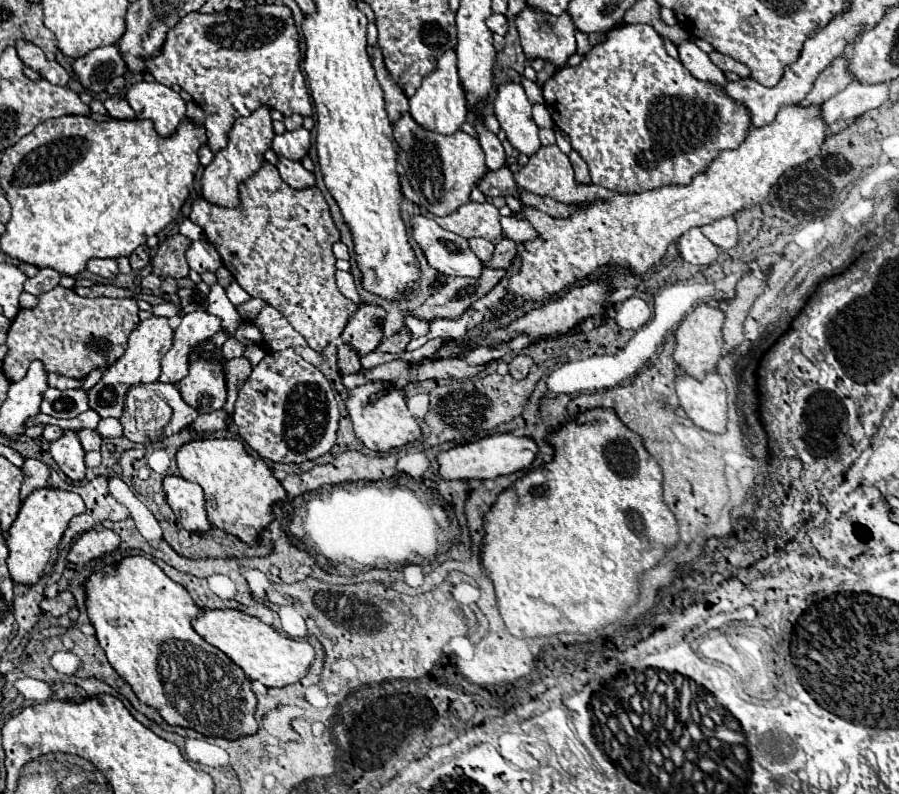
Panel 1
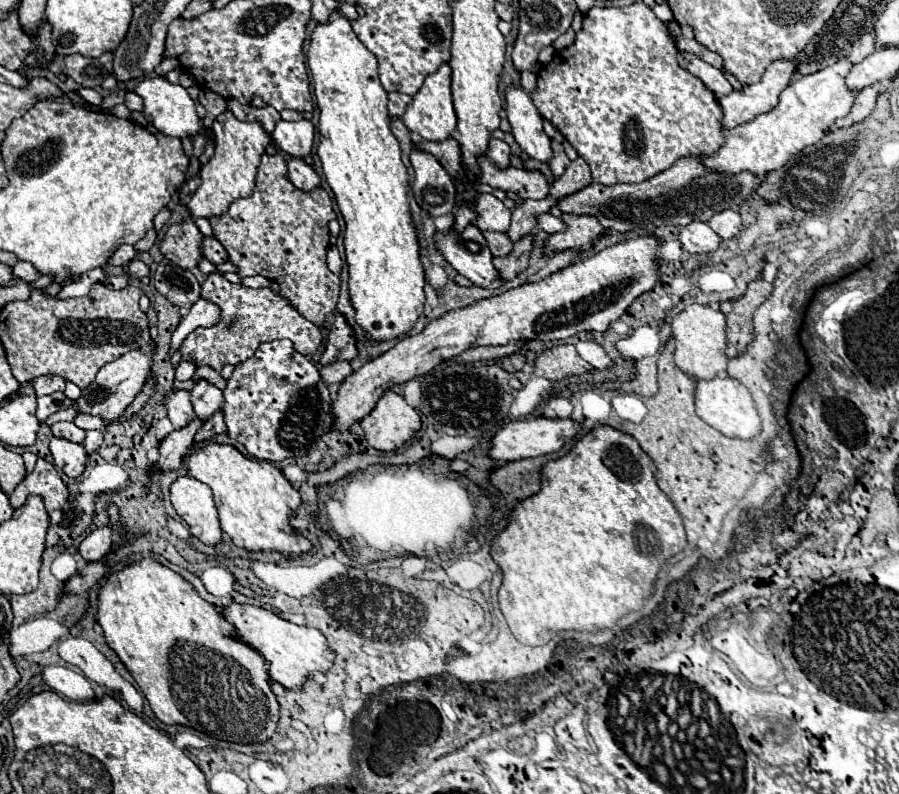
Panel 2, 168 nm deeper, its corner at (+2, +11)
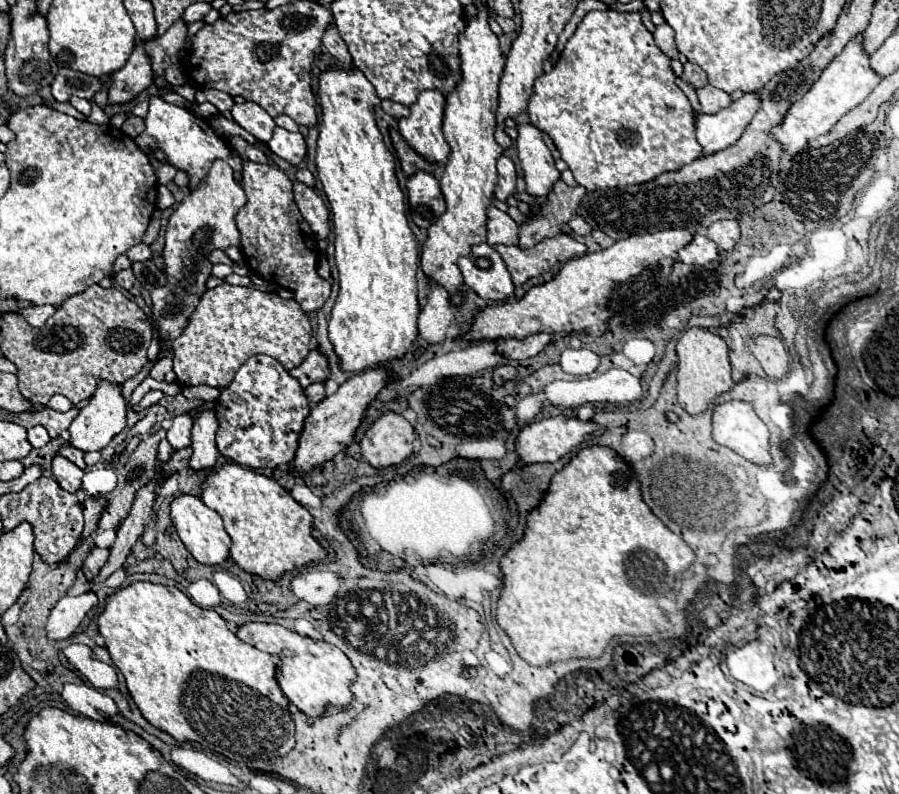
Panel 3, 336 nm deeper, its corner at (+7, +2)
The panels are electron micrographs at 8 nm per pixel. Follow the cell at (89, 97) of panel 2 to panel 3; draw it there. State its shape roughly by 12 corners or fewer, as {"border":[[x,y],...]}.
{"border":[[91,99],[92,111],[87,120],[110,125],[110,119]]}

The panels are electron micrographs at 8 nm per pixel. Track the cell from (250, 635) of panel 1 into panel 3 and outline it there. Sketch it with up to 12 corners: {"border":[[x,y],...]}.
{"border":[[243,623],[235,635],[281,655],[277,683],[317,717],[345,707],[355,669],[335,645],[277,623]]}

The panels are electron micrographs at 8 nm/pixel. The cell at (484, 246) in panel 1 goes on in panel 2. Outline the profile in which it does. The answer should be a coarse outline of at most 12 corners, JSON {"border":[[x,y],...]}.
{"border":[[484,232],[494,256],[508,256],[512,240],[502,232]]}

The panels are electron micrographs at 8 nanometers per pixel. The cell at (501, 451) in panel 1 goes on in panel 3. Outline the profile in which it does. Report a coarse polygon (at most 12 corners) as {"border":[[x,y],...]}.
{"border":[[549,417],[525,425],[521,463],[557,461],[603,433],[593,421]]}

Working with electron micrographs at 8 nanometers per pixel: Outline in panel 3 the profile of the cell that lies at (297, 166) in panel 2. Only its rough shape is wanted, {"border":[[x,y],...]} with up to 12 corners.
{"border":[[293,183],[293,195],[301,215],[327,239],[329,209],[305,183]]}

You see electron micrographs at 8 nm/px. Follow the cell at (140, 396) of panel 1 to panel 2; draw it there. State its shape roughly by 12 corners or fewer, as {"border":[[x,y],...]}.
{"border":[[186,390],[172,392],[164,404],[176,430],[196,418]]}

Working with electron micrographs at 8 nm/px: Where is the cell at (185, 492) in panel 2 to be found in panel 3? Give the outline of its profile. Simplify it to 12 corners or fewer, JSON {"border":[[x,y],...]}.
{"border":[[195,495],[171,503],[171,521],[199,563],[219,565],[231,539]]}

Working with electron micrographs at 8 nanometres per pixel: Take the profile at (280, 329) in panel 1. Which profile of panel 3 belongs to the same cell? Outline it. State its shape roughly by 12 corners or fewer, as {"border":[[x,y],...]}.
{"border":[[217,285],[173,341],[189,385],[227,387],[253,355],[295,369],[311,345],[295,299]]}

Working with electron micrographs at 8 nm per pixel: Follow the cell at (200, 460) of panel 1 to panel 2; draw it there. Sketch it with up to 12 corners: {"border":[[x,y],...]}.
{"border":[[210,442],[188,472],[210,486],[238,548],[302,554],[300,494],[274,464]]}

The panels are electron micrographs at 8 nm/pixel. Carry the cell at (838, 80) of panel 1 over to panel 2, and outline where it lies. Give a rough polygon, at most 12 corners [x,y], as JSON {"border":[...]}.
{"border":[[874,30],[866,32],[850,52],[850,60],[858,64],[876,50]]}

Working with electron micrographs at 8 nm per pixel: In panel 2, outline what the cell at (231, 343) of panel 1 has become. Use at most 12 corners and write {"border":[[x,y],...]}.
{"border":[[180,362],[176,380],[192,380],[194,364]]}

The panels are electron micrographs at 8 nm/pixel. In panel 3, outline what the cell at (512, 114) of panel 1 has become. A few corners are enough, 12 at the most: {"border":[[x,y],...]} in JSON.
{"border":[[517,125],[527,193],[545,197],[561,177],[541,131]]}

